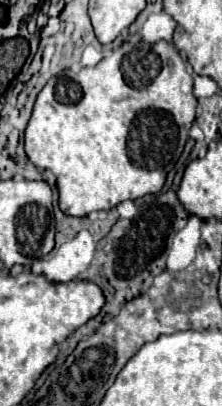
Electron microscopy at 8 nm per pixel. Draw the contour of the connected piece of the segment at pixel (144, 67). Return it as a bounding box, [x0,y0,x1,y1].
[25,43,195,217]

